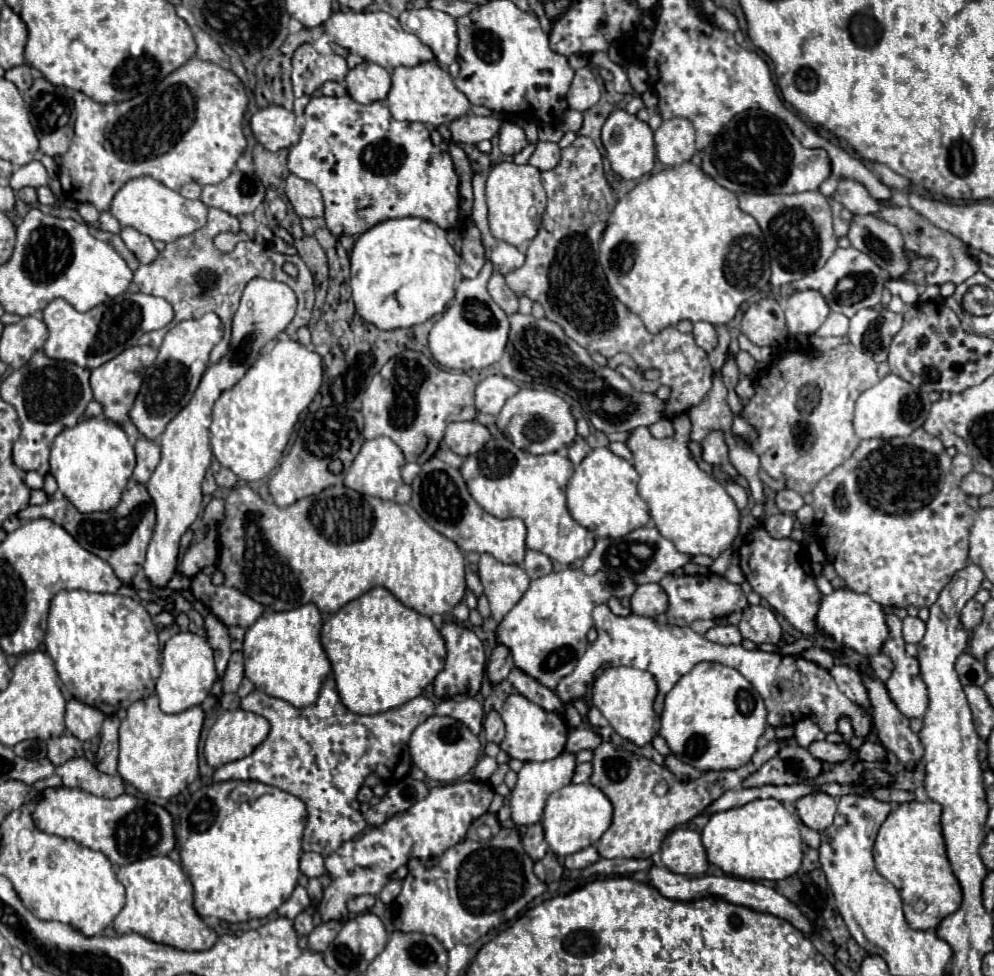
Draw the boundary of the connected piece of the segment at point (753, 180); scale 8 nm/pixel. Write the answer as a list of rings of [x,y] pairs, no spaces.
[[[749,109],[735,115],[735,119],[731,119],[731,123],[727,123],[727,127],[723,127],[715,141],[703,151],[701,169],[715,179],[715,183],[733,193],[815,191],[833,175],[831,159],[825,149],[803,147],[787,123],[761,109]]]

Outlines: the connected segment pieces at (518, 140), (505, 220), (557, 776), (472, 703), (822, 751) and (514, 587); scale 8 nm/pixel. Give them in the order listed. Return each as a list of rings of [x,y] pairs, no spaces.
[[[503,123],[499,129],[499,149],[507,157],[515,157],[523,147],[527,147],[527,137],[515,123]]]
[[[499,163],[491,167],[487,177],[487,207],[489,207],[489,227],[493,237],[503,239],[509,245],[523,247],[529,243],[541,224],[547,196],[541,182],[541,172],[531,165],[517,165],[517,163]]]
[[[559,755],[547,763],[525,763],[523,769],[517,773],[519,779],[509,799],[513,823],[519,827],[529,827],[529,825],[539,823],[547,797],[559,787],[565,787],[571,781],[573,771],[575,771],[575,755]]]
[[[445,699],[445,701],[437,703],[435,713],[453,717],[453,719],[465,723],[471,729],[471,733],[475,733],[475,735],[479,735],[479,731],[483,729],[485,713],[483,713],[483,707],[475,699],[465,699],[465,701]]]
[[[813,741],[807,751],[819,759],[829,763],[839,763],[849,757],[849,747],[845,743],[829,743],[829,741]]]
[[[487,553],[479,559],[479,577],[495,621],[501,621],[529,587],[529,577],[519,565],[501,563]]]

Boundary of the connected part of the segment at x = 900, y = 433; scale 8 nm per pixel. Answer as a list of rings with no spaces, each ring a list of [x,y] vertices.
[[[897,375],[883,377],[875,387],[861,393],[861,397],[855,403],[855,433],[861,439],[893,439],[893,437],[907,437],[917,427],[923,425],[927,413],[929,413],[931,401],[925,399],[923,391],[919,387],[913,387],[911,383],[899,379]]]

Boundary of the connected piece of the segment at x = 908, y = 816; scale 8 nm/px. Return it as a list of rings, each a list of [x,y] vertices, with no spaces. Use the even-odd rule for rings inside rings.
[[[911,801],[911,803],[897,805],[895,811],[889,813],[889,817],[879,829],[879,835],[873,847],[873,859],[875,859],[877,871],[899,891],[903,899],[905,919],[911,929],[919,929],[919,931],[937,929],[947,915],[959,909],[963,893],[957,877],[951,871],[949,859],[945,853],[939,803]],[[915,901],[925,901],[925,911],[917,913],[913,909]]]

